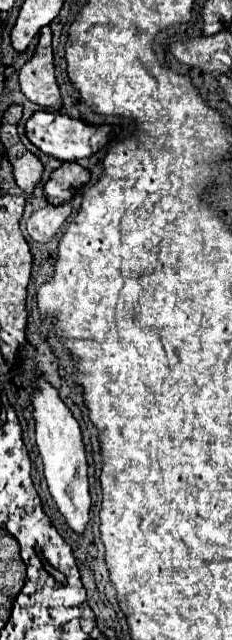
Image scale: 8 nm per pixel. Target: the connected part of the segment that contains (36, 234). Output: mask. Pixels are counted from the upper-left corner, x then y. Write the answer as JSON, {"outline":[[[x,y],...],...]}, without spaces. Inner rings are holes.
{"outline":[[[47,205],[43,209],[37,209],[27,219],[27,233],[37,243],[49,243],[61,229],[63,221],[71,215],[71,205]]]}

